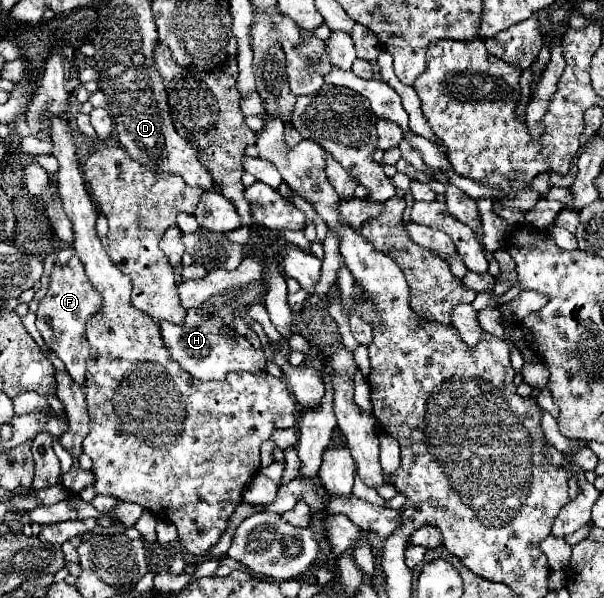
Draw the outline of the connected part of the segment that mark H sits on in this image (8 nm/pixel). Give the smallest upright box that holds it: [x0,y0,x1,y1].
[161,309,265,381]

